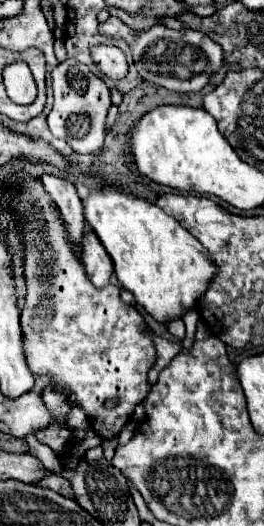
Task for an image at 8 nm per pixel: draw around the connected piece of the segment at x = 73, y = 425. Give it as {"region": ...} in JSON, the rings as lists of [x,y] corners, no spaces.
{"region":[[[70,407],[68,415],[66,415],[66,419],[64,419],[64,427],[66,427],[66,429],[84,429],[84,431],[86,431],[90,425],[88,425],[88,419],[84,417],[84,411],[82,411],[82,409]]]}

